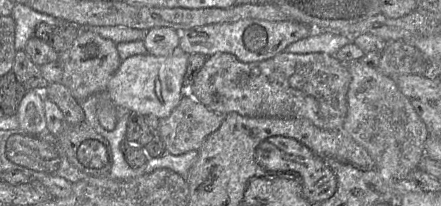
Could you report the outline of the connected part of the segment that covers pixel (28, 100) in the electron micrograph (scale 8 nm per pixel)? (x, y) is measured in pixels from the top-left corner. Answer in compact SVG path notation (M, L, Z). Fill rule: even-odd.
M32 89L26 92L17 111L19 128L31 133L47 132L44 98L41 91Z

